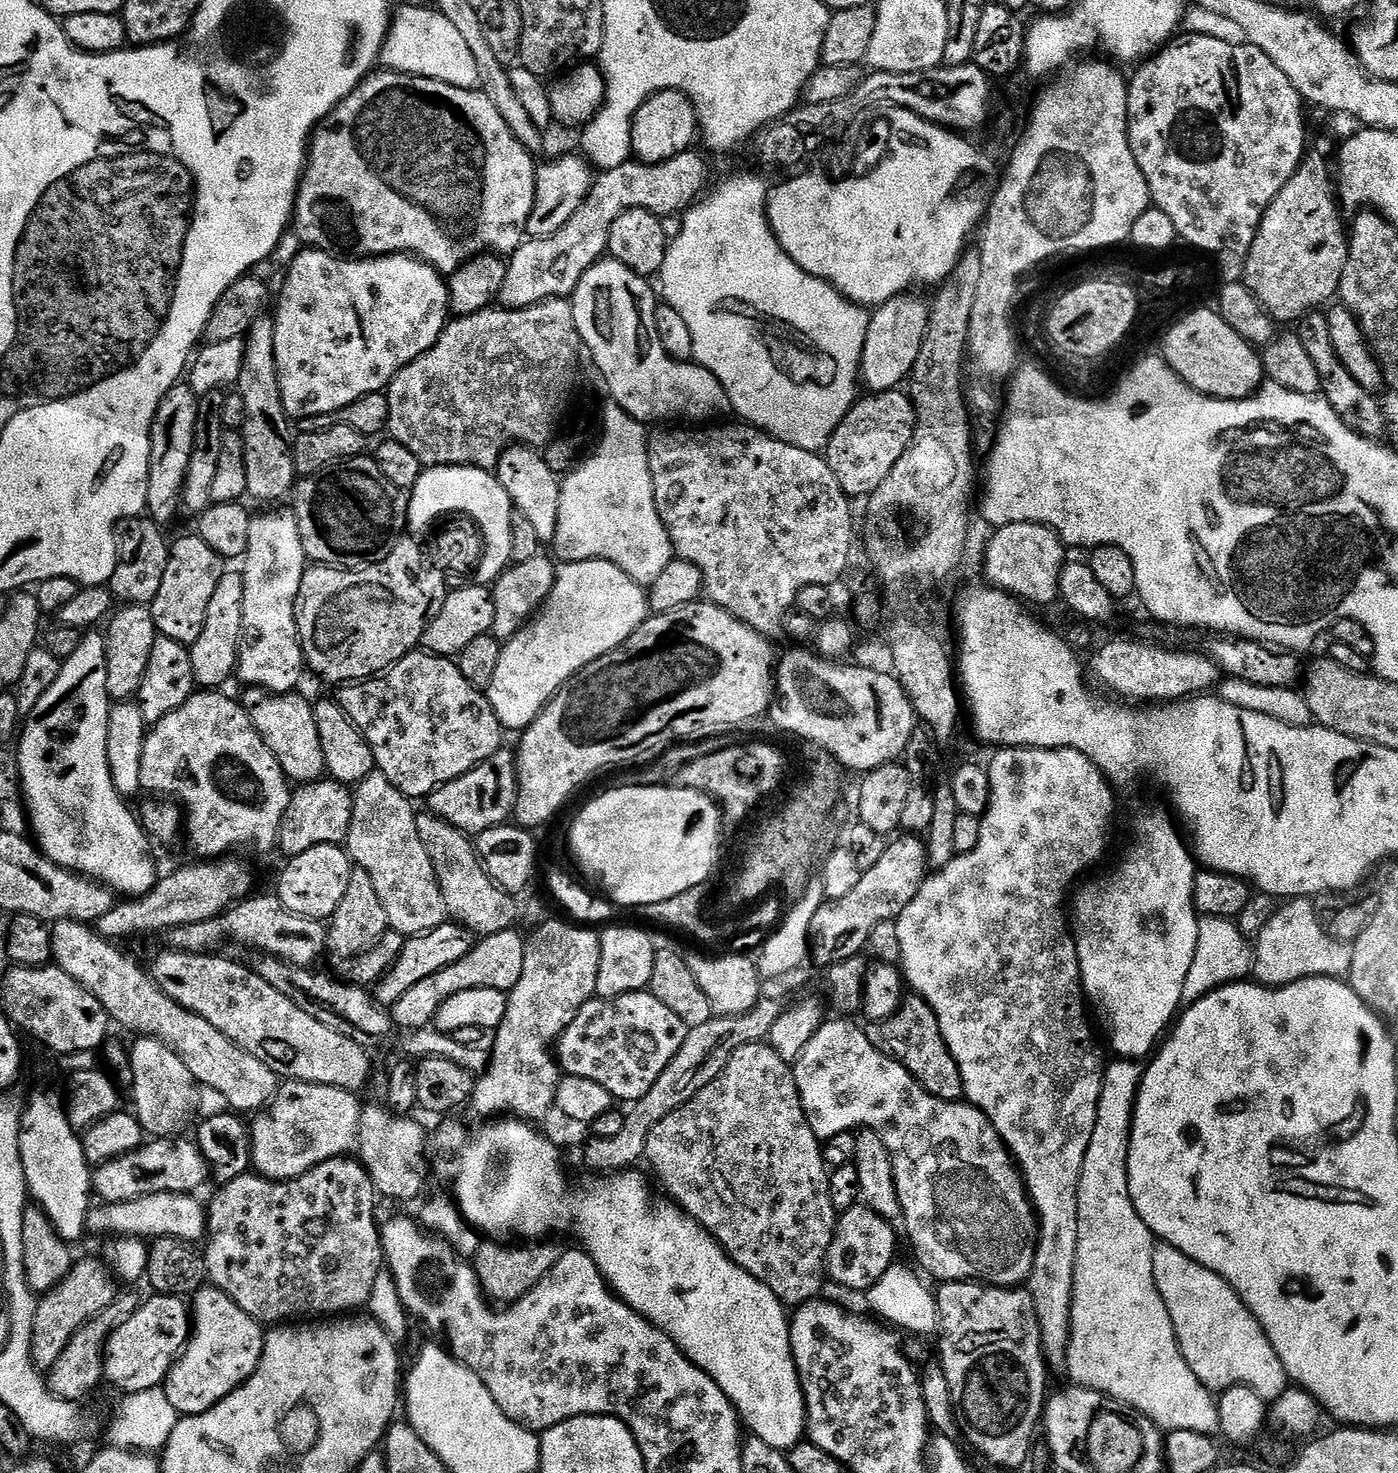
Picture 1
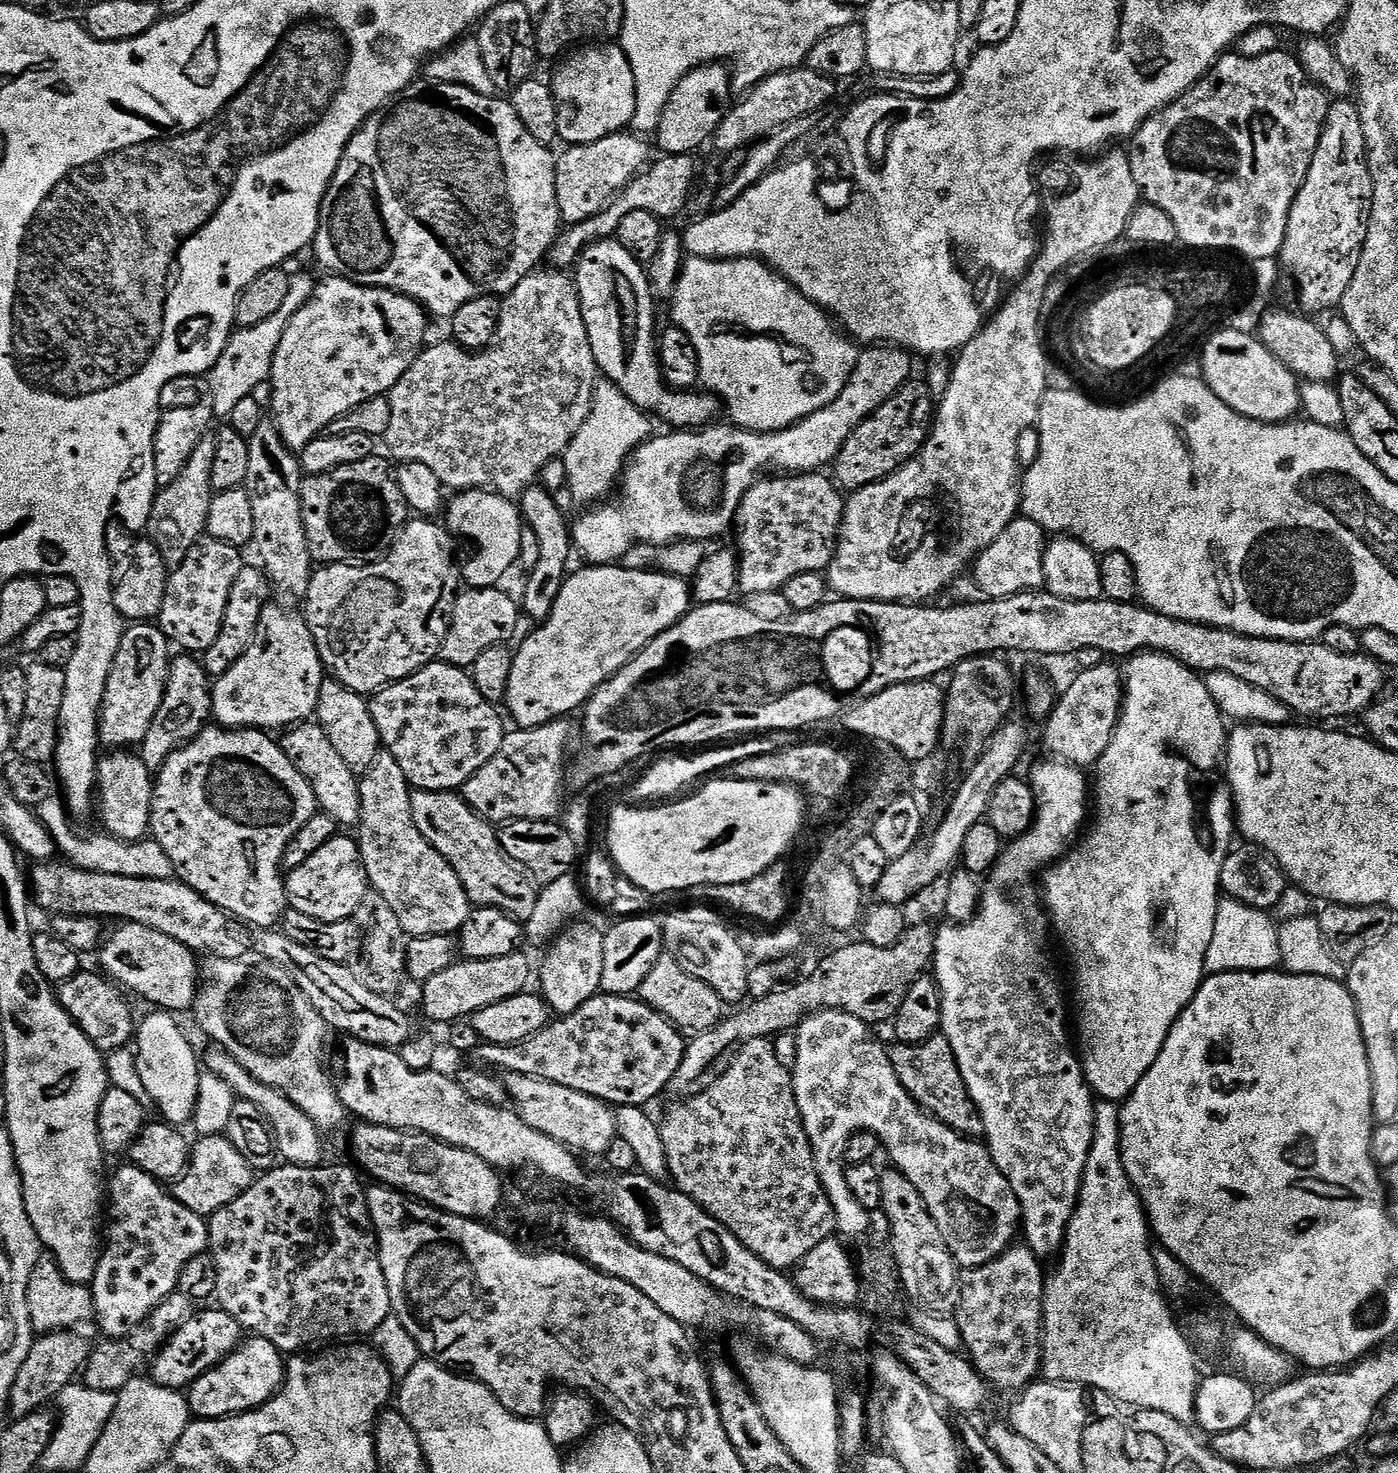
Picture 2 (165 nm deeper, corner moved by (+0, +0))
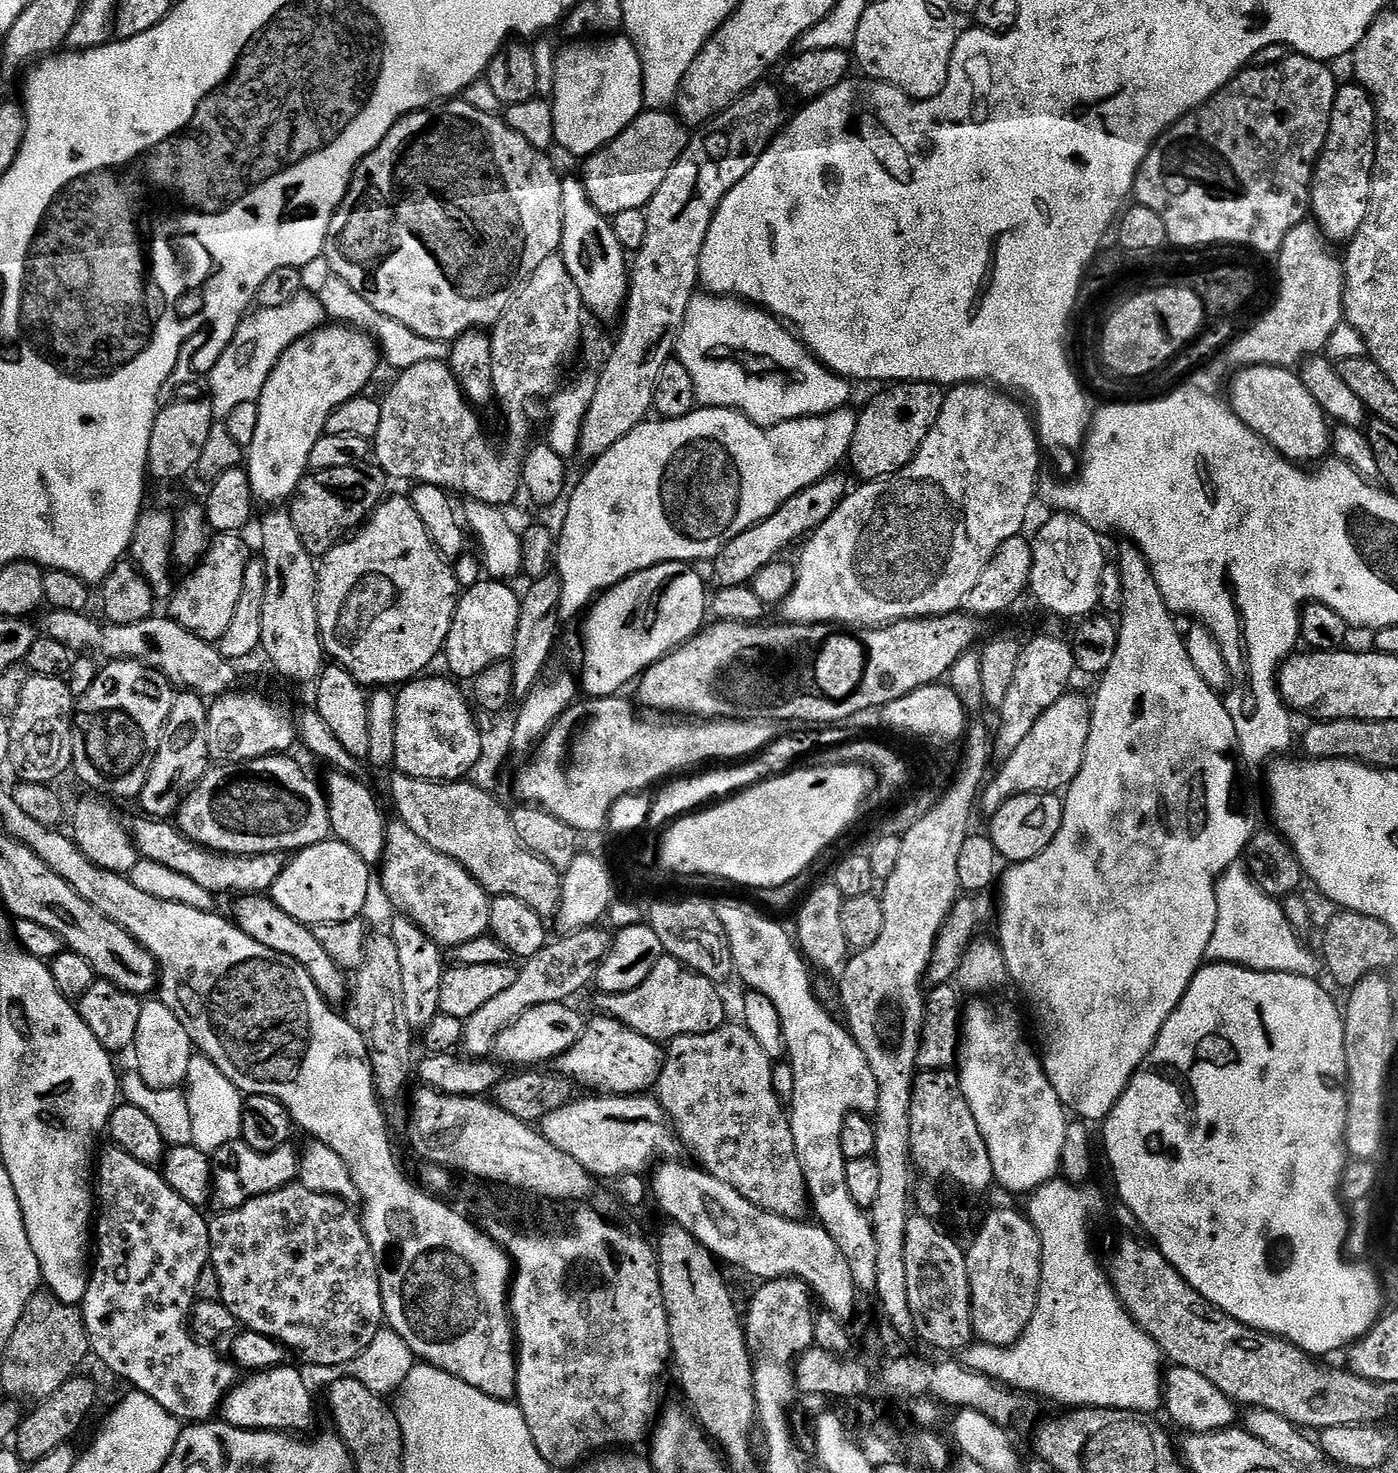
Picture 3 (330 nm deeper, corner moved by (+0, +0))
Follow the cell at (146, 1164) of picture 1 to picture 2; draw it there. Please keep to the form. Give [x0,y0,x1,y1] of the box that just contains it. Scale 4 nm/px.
[174,1135,254,1218]

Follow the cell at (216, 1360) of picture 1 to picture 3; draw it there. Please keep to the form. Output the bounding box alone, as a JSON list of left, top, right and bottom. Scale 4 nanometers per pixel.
[223,1367,316,1434]

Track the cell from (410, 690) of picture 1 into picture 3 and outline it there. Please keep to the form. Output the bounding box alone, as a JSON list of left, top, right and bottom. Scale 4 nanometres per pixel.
[394,680,482,782]

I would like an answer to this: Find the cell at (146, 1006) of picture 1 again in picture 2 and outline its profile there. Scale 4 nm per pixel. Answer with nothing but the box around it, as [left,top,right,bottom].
[207,1047,324,1169]

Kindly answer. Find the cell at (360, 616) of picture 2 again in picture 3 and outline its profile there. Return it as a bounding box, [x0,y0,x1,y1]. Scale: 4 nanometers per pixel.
[316,495,461,686]

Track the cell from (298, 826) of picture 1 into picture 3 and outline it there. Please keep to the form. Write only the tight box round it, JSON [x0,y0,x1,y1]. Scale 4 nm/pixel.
[126,814,290,897]

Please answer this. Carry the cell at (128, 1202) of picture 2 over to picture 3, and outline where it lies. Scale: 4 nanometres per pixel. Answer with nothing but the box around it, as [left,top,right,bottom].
[82,1146,238,1422]

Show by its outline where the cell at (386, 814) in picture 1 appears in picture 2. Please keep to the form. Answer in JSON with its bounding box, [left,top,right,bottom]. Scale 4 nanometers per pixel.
[358,750,470,937]

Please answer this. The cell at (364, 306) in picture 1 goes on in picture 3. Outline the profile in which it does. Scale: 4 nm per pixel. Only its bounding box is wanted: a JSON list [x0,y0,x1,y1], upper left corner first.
[246,322,381,506]

